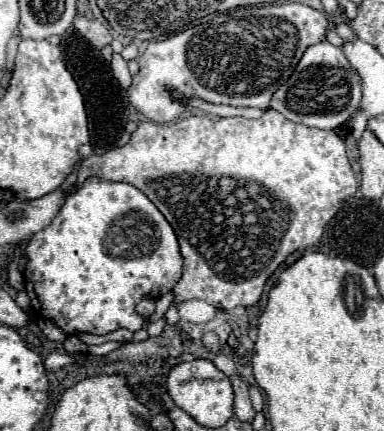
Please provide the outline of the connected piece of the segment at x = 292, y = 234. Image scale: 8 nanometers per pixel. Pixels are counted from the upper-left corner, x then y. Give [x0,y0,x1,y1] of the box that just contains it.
[77,109,357,309]

